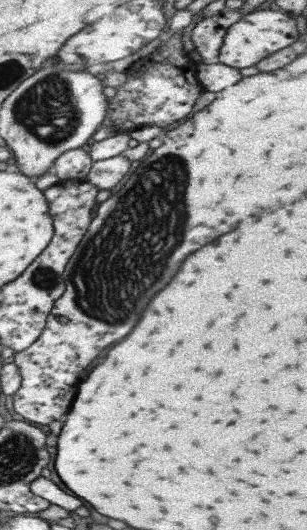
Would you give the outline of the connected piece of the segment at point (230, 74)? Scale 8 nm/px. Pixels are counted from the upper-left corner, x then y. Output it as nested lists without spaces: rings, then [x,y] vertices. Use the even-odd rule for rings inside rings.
[[[201,62],[197,64],[197,80],[205,92],[218,92],[234,86],[242,80],[240,69],[220,62]]]

